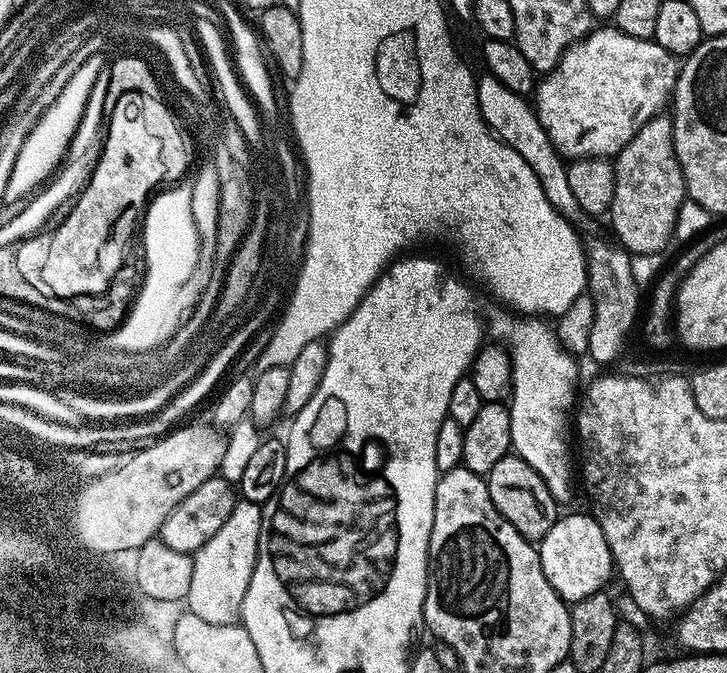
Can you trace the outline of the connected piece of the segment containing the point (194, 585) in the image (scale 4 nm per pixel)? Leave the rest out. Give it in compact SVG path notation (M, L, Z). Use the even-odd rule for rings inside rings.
M243 498L237 499L234 510L230 510L230 518L222 522L222 530L203 544L192 556L194 575L190 577L190 590L186 597L187 611L193 612L202 622L210 622L214 626L230 626L240 620L242 602L246 598L246 590L250 586L250 578L254 574L256 555L258 554L258 538L262 530L261 505Z

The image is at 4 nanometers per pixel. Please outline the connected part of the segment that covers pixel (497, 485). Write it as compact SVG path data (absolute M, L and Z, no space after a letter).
M509 454L494 462L494 466L486 473L490 498L494 506L522 534L522 538L533 542L539 542L542 537L554 526L558 518L558 501L552 497L546 482L542 482L539 476L531 466L518 455Z

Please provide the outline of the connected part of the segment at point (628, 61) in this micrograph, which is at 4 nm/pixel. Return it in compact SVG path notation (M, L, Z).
M614 26L599 28L583 36L577 44L571 44L556 67L534 88L536 117L542 122L556 151L565 158L615 158L628 145L630 138L638 134L640 127L657 115L663 104L665 107L669 103L676 86L677 57L662 50L655 40L630 38L630 34L622 34Z

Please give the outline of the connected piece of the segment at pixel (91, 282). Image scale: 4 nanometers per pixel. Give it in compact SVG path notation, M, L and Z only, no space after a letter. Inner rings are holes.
M122 92L112 108L112 114L110 110L106 120L106 135L103 137L100 159L83 191L75 197L74 203L68 208L73 207L69 210L68 217L51 230L38 232L28 240L20 241L24 256L23 277L35 289L44 289L47 293L57 290L106 288L120 268L122 242L132 236L129 231L130 217L141 219L142 211L149 203L150 197L165 183L164 179L176 182L187 173L184 171L188 168L189 145L182 141L181 135L177 135L174 128L170 127L163 99L151 92Z

